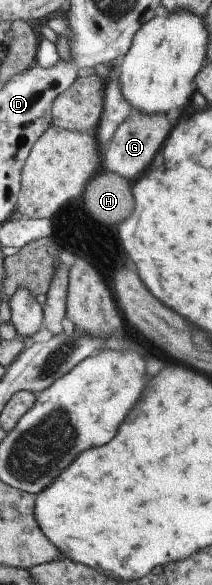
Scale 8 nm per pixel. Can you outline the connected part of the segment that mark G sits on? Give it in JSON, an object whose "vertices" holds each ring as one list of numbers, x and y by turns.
{"vertices":[[133,109,132,114,118,127,110,146,102,149,102,171,117,173,129,182,132,178,139,178,138,176,152,164,152,160,170,136,174,127,170,126,170,122,169,116,164,113,147,113]]}

